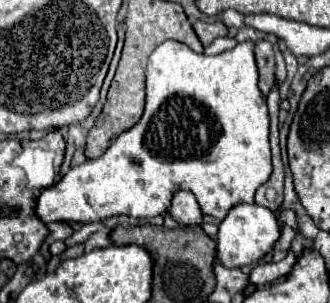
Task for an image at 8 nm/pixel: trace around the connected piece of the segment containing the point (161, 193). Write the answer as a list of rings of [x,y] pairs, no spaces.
[[[164,41],[162,45],[158,45],[154,49],[154,53],[148,59],[148,69],[146,69],[146,107],[144,107],[144,115],[142,119],[128,131],[124,131],[122,135],[118,135],[112,145],[106,149],[106,153],[98,159],[88,159],[82,165],[72,167],[58,183],[54,183],[48,189],[42,189],[40,197],[36,199],[36,217],[42,223],[54,223],[54,221],[68,221],[68,223],[90,223],[90,221],[104,221],[108,217],[116,217],[116,215],[128,215],[134,219],[144,219],[144,217],[156,217],[156,215],[164,215],[168,211],[170,199],[176,191],[184,189],[196,195],[200,209],[204,215],[212,215],[216,219],[224,219],[226,213],[230,211],[232,205],[236,203],[254,203],[254,193],[260,185],[264,185],[272,173],[272,165],[270,165],[270,145],[268,145],[268,107],[266,107],[266,99],[262,97],[260,89],[258,89],[258,69],[256,69],[256,61],[254,61],[254,43],[252,41],[242,41],[238,43],[234,49],[224,51],[220,55],[198,55],[192,49],[188,49],[184,43],[178,41]]]

